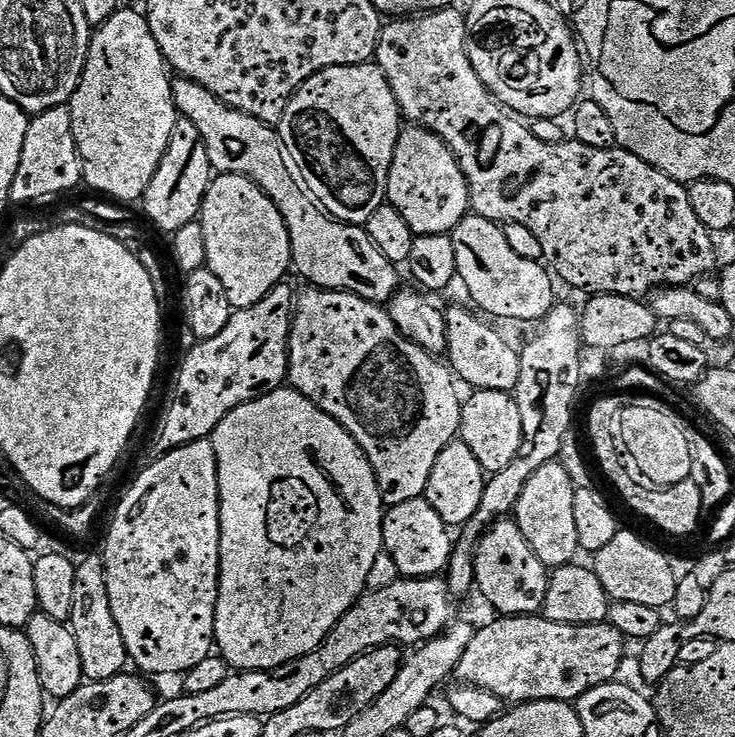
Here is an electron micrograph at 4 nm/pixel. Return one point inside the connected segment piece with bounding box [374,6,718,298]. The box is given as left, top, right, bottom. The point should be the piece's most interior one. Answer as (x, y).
(609, 223)

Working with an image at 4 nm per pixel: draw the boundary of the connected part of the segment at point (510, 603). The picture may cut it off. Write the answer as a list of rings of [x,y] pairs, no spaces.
[[[515,519],[497,520],[484,532],[476,544],[473,570],[475,587],[501,617],[535,616],[543,609],[550,572],[526,542]]]

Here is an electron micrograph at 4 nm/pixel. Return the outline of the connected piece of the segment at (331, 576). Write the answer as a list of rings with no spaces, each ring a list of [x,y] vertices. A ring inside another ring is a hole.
[[[291,386],[275,388],[257,400],[238,406],[212,431],[210,439],[216,455],[220,491],[220,593],[216,599],[214,644],[219,655],[233,669],[264,672],[267,668],[277,668],[296,659],[296,635],[304,636],[303,651],[313,652],[328,637],[333,626],[352,609],[352,605],[365,595],[368,588],[368,573],[376,562],[378,545],[382,540],[382,509],[385,503],[380,497],[376,475],[373,474],[364,452],[354,442],[352,435],[334,418],[330,418],[330,414],[314,406],[310,398],[306,398]],[[292,600],[298,600],[298,610],[290,610]],[[296,619],[304,620],[304,624],[296,625],[292,621]]]

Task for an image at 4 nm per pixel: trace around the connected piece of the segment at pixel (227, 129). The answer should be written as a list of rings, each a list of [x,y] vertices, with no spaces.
[[[183,78],[173,79],[172,97],[176,103],[177,113],[182,114],[183,119],[195,120],[198,123],[198,134],[202,134],[205,142],[212,140],[212,135],[217,132],[220,140],[228,144],[228,156],[212,156],[212,166],[220,174],[239,174],[247,176],[252,180],[267,196],[278,206],[282,218],[286,222],[286,230],[290,234],[290,246],[292,247],[291,267],[296,268],[309,280],[309,285],[315,286],[320,290],[331,290],[334,292],[352,292],[358,298],[369,300],[372,304],[381,306],[387,305],[393,296],[396,295],[401,287],[400,276],[397,265],[391,264],[374,246],[374,242],[368,237],[367,231],[363,227],[355,224],[346,224],[343,220],[336,220],[333,216],[328,215],[311,195],[306,191],[299,175],[294,171],[284,150],[284,144],[280,141],[279,131],[271,124],[263,124],[258,118],[254,118],[245,112],[238,112],[228,104],[210,94],[200,84],[192,80]]]

